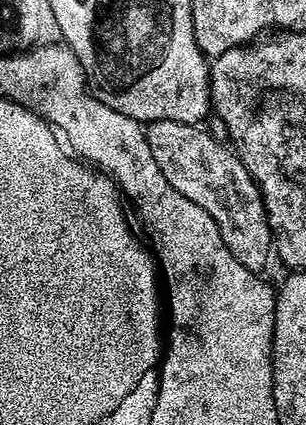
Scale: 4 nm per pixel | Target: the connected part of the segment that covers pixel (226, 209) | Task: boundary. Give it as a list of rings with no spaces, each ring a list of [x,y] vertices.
[[[178,121],[148,122],[145,134],[159,163],[159,171],[179,191],[187,195],[193,203],[199,203],[215,219],[227,251],[243,263],[243,267],[254,271],[264,270],[269,261],[269,253],[274,252],[273,229],[269,226],[269,216],[265,213],[265,201],[261,189],[257,186],[241,158],[228,144],[217,141],[200,124],[188,125]]]

